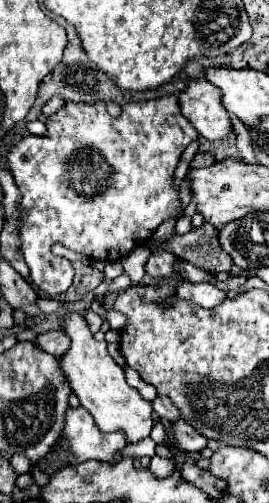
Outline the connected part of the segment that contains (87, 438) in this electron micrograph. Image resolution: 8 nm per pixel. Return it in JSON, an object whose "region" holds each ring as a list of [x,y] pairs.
{"region":[[[83,407],[69,409],[67,411],[67,423],[63,429],[63,437],[69,441],[65,449],[61,449],[57,461],[53,467],[61,467],[65,463],[81,463],[87,459],[99,459],[99,461],[113,461],[113,455],[125,447],[125,435],[117,433],[101,433]]]}

